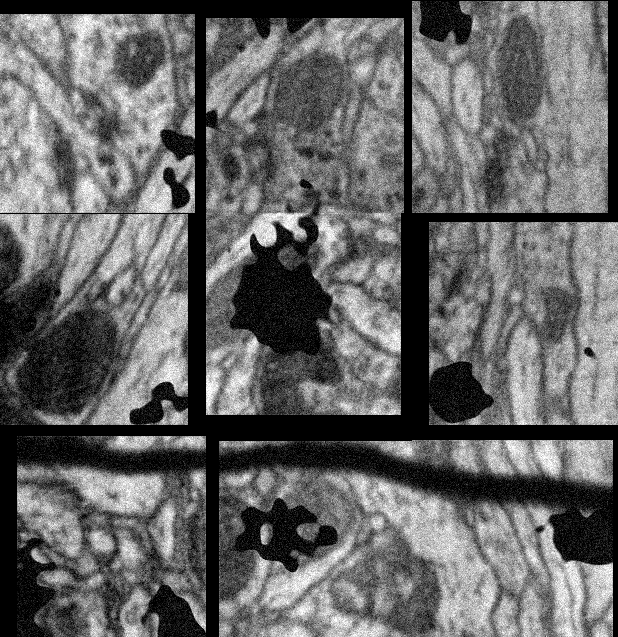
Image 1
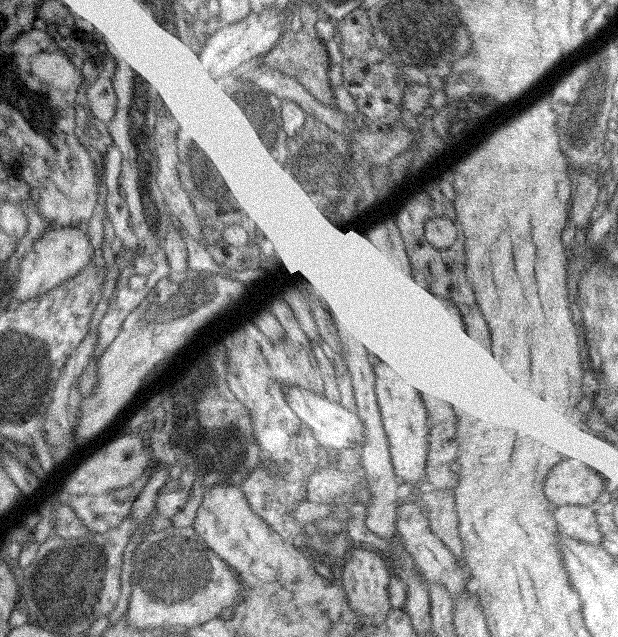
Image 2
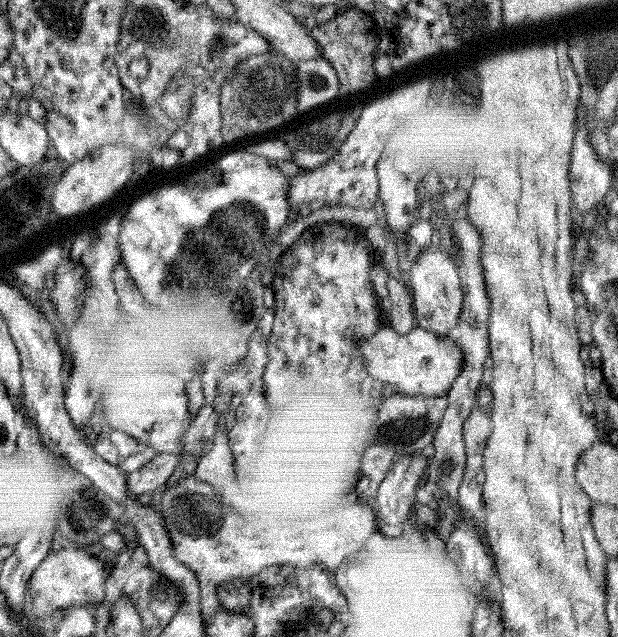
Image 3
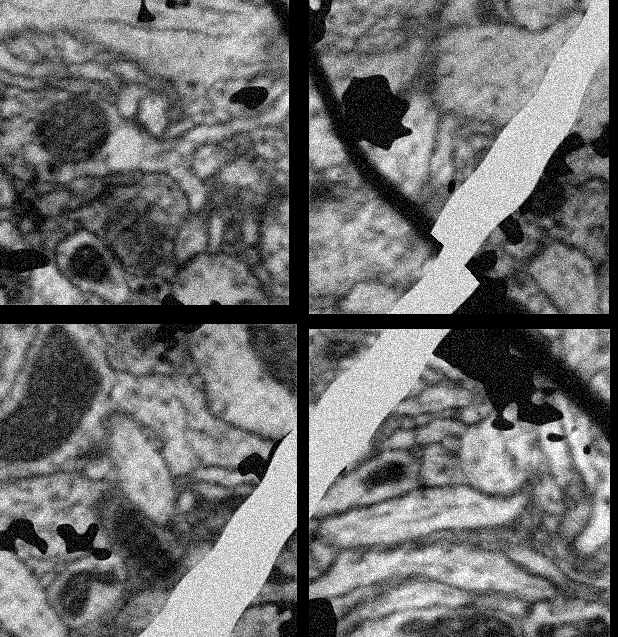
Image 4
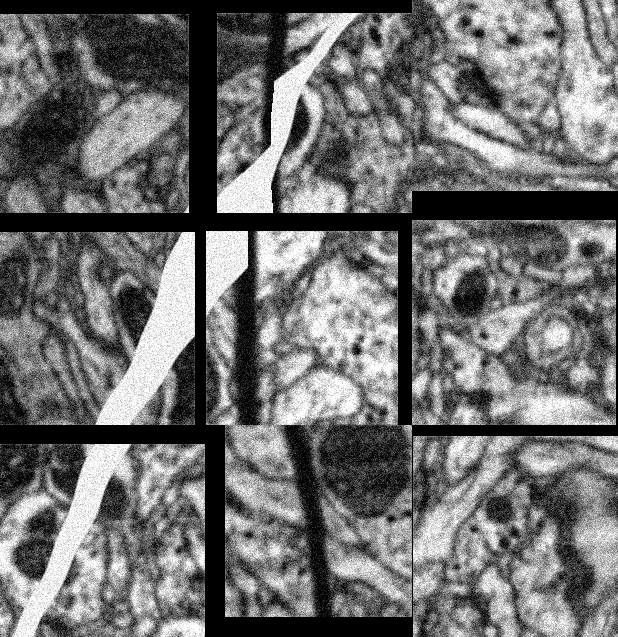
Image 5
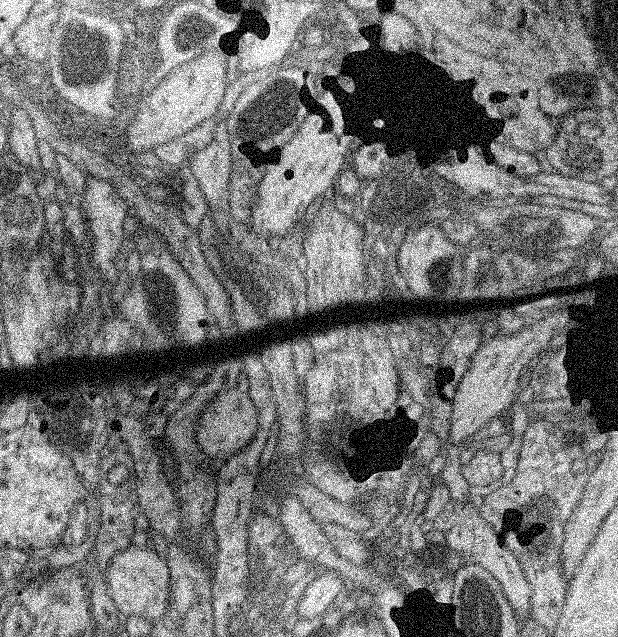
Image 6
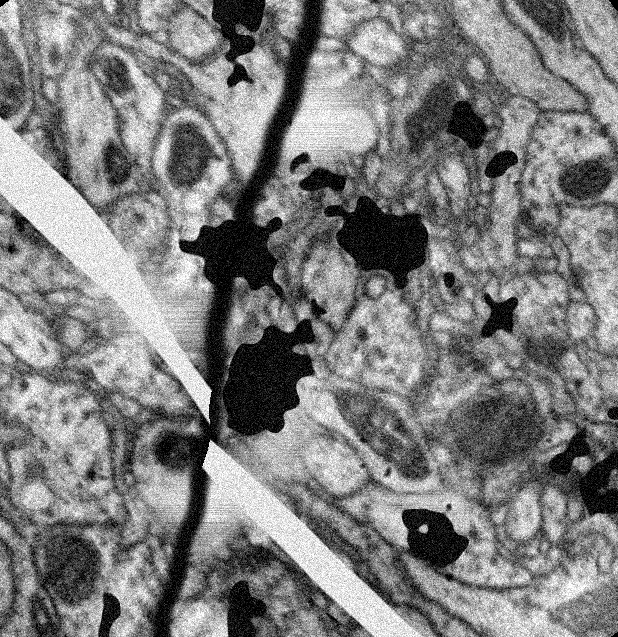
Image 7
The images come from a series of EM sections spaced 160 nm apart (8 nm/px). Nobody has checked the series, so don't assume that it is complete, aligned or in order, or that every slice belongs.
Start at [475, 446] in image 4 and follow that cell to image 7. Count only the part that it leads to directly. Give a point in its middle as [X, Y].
[333, 465]

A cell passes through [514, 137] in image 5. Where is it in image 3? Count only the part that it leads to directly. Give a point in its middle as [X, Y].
[350, 178]

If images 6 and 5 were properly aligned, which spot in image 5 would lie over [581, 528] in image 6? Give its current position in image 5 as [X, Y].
[613, 589]

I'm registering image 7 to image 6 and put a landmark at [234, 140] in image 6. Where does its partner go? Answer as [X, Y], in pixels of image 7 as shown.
[172, 201]

